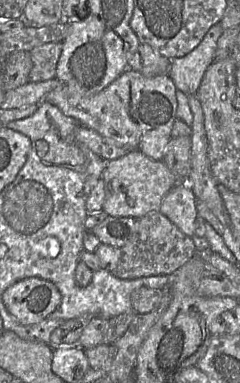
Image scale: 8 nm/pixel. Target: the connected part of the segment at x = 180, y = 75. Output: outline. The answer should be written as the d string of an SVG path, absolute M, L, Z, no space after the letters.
M221 24L212 26L201 43L187 55L171 59L168 75L177 88L177 117L192 129L192 110L189 96L196 95L202 79L215 60L217 43L224 29Z

